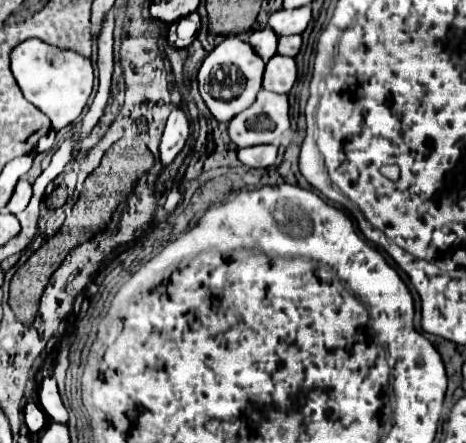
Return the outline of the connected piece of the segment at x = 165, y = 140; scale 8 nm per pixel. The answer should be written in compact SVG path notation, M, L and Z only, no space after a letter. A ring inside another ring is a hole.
M175 107L169 115L169 121L161 137L161 145L159 145L163 165L169 165L175 159L175 155L183 149L187 135L189 135L189 119L179 107Z

